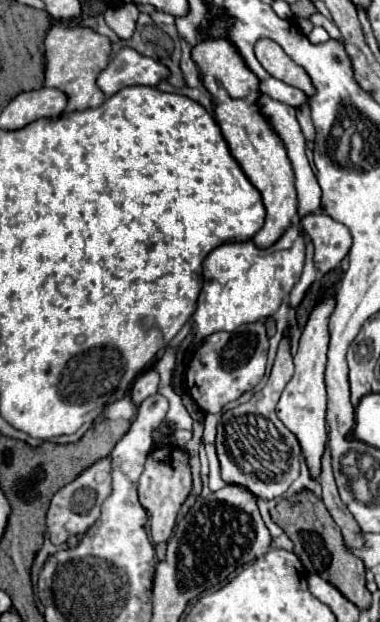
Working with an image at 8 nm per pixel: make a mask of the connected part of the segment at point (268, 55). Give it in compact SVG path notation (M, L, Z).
M262 38L256 42L254 52L256 52L258 62L264 66L264 70L268 74L272 74L274 78L278 78L290 86L304 90L308 96L314 94L308 74L298 64L294 64L278 44L274 44L268 38Z

